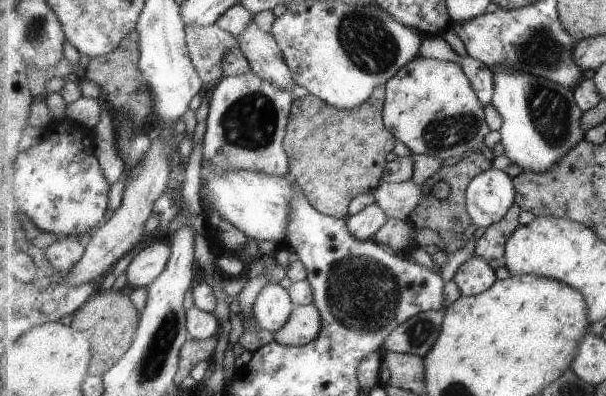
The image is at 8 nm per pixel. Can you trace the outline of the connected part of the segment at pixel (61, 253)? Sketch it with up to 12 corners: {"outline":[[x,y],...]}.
{"outline":[[77,236],[58,237],[45,250],[56,271],[67,273],[86,247]]}

